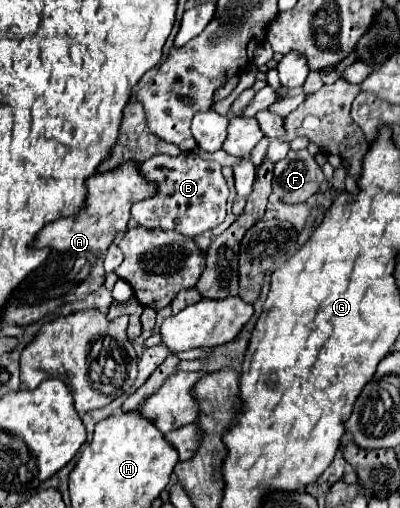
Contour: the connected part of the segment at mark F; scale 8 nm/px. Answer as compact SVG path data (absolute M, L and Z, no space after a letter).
M291 150L273 170L273 194L287 204L307 202L317 194L325 180L323 170L317 172L317 162L309 150Z

